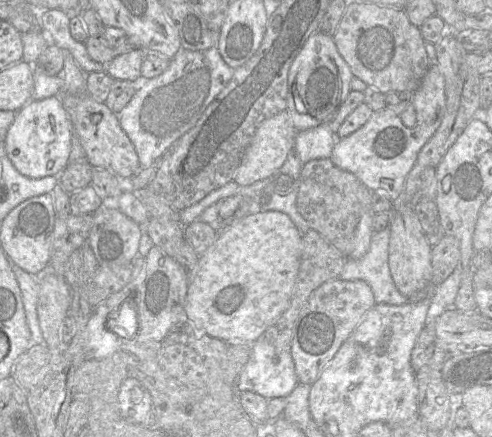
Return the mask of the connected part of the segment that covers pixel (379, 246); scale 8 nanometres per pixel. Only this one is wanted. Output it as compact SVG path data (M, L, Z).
M390 227L383 231L376 232L371 238L371 243L368 252L358 260L346 259L343 270L340 273L340 278L343 280L363 280L372 289L376 304L388 305L404 305L409 303L408 297L412 295L403 295L397 289L389 268L389 241Z

